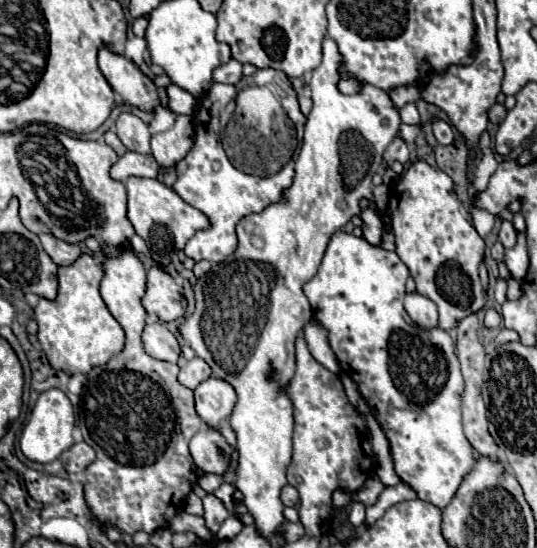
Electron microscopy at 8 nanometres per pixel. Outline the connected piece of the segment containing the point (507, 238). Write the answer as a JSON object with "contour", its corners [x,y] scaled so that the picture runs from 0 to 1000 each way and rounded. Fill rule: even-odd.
{"contour":[[[937,403],[933,422],[929,422],[929,440],[937,443],[940,454],[948,454],[948,451],[959,447],[959,436],[963,436],[963,425],[955,418],[955,407],[952,403]]]}

